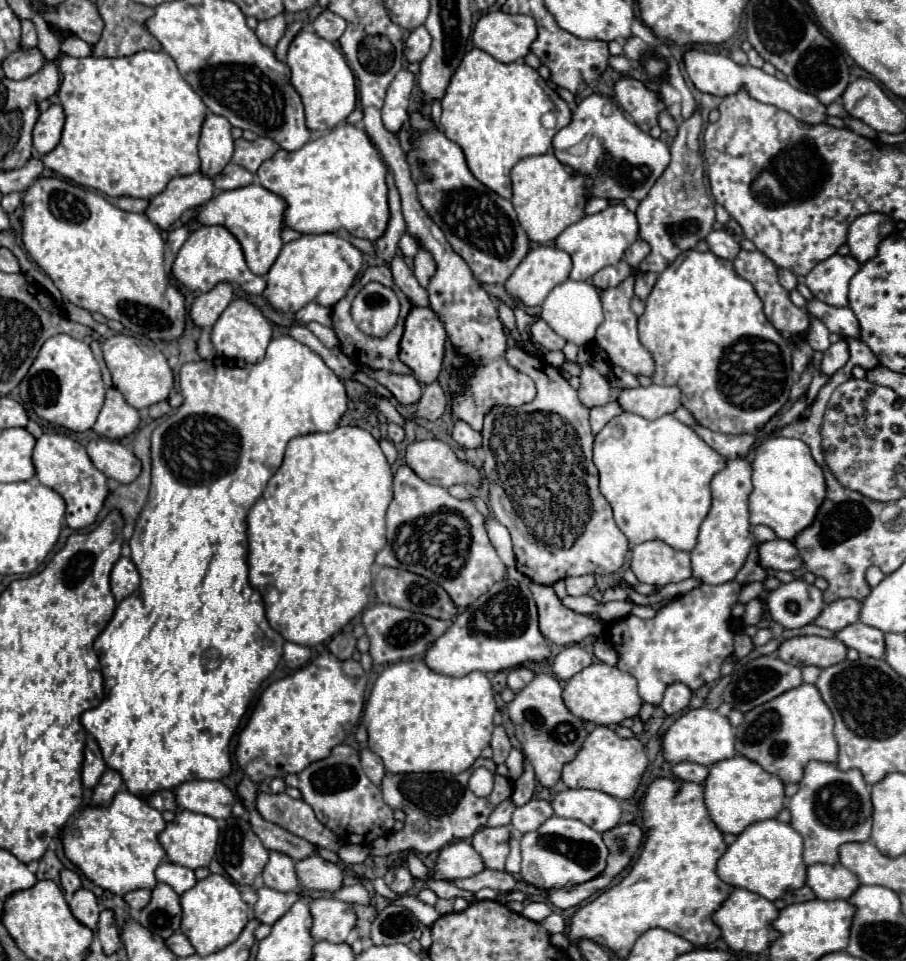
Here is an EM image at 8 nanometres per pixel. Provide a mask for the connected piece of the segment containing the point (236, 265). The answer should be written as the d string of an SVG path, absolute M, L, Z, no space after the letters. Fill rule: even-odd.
M200 226L194 230L186 244L180 248L172 266L172 274L192 292L208 292L218 282L238 284L246 294L262 294L266 288L265 277L256 276L248 270L240 242L224 226Z

